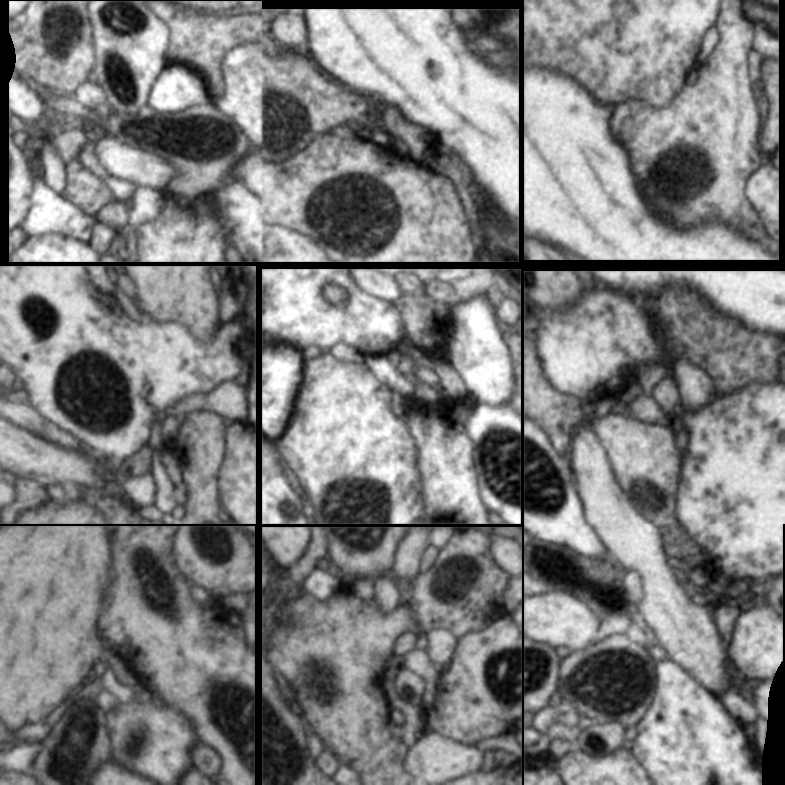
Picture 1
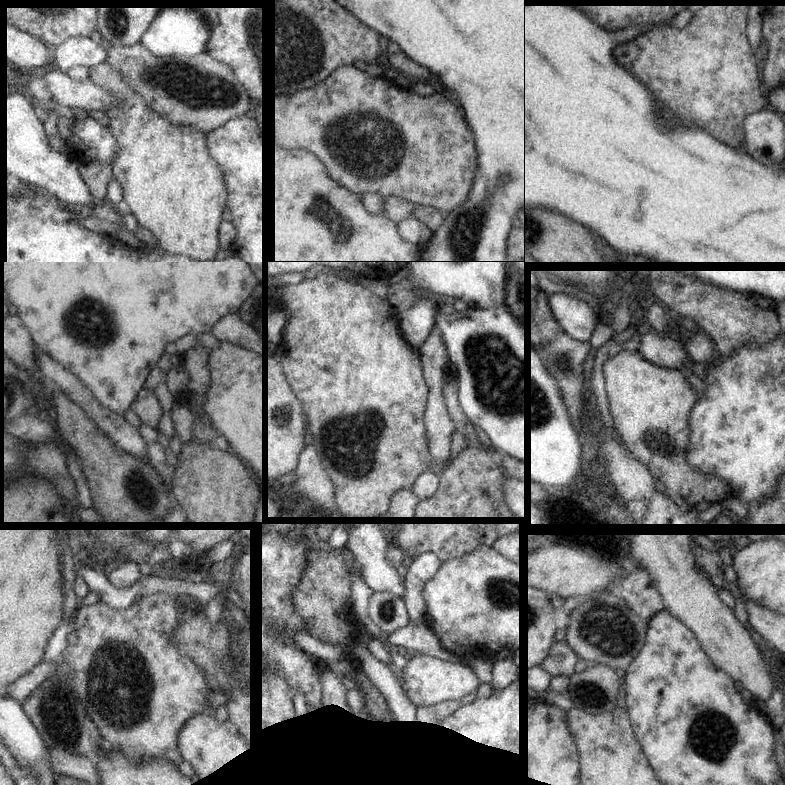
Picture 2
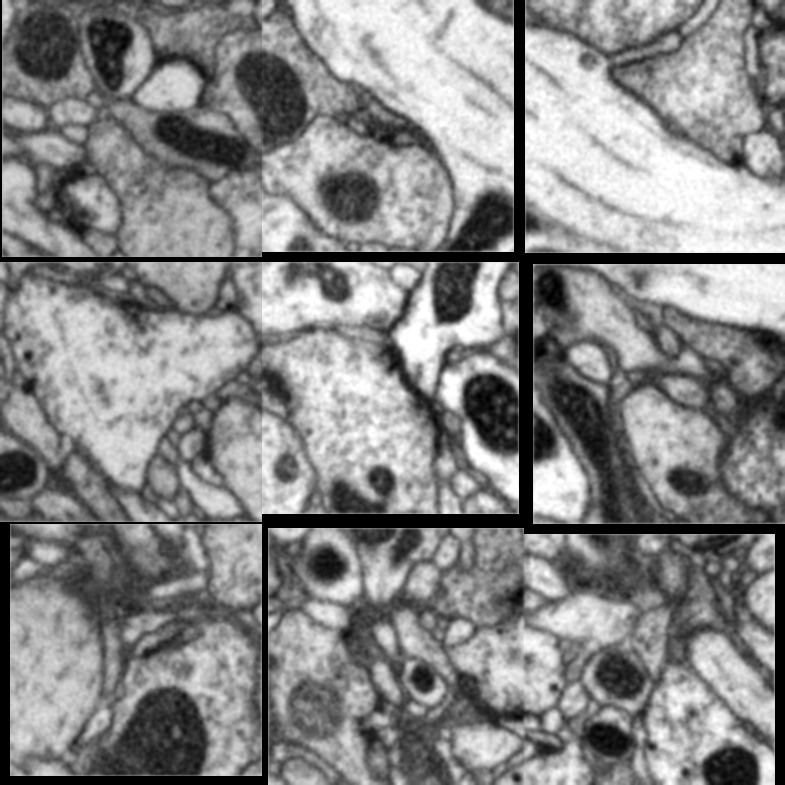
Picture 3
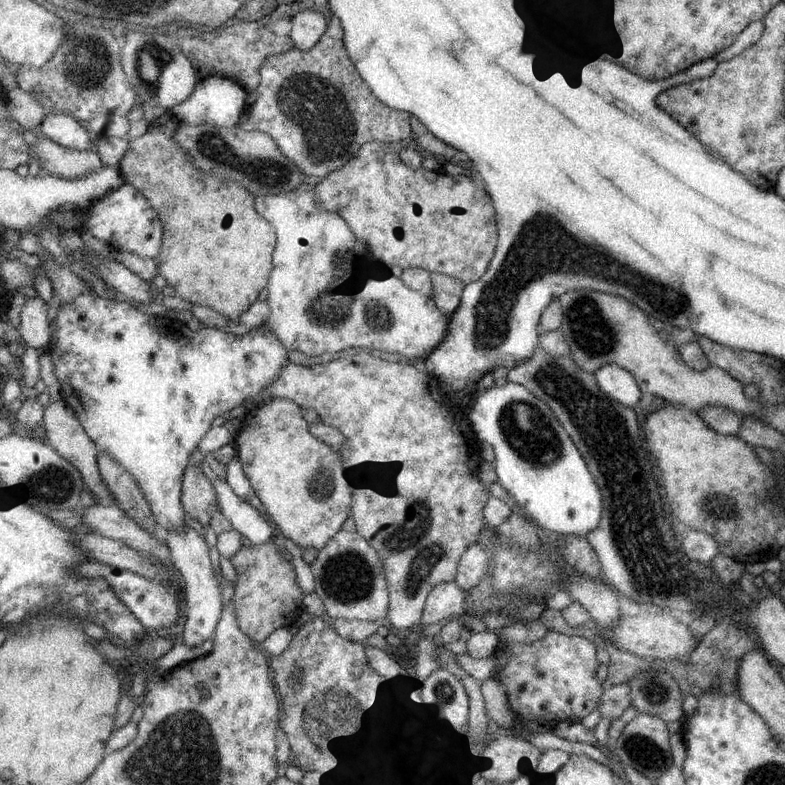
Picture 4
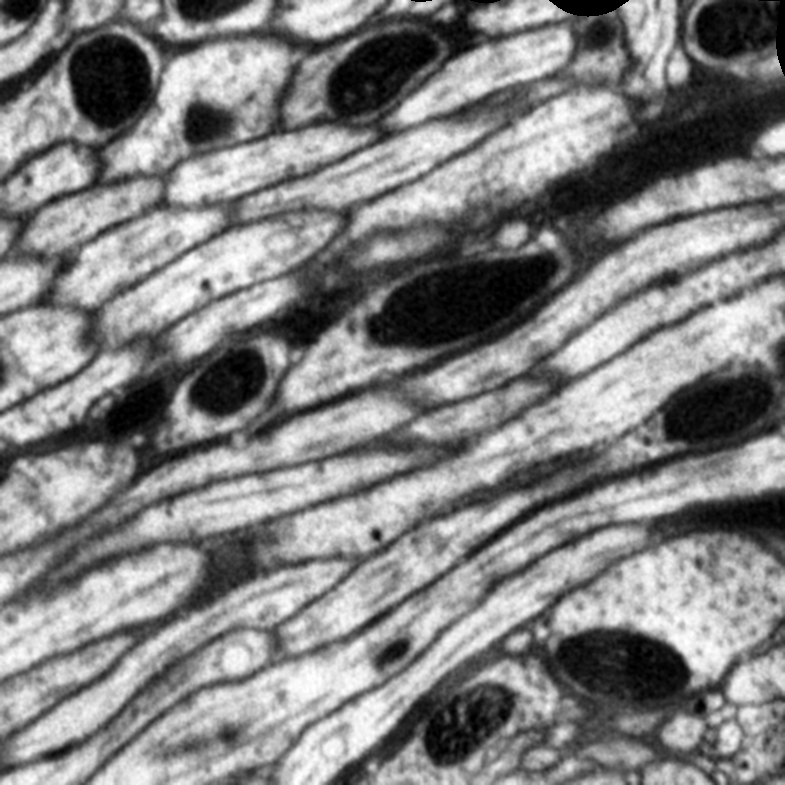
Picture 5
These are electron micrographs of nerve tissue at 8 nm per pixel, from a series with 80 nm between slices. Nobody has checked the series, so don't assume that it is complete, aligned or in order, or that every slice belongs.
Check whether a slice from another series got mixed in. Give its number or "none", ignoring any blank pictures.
5

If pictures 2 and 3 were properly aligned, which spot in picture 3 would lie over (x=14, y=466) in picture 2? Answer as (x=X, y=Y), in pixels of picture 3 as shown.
(x=38, y=531)

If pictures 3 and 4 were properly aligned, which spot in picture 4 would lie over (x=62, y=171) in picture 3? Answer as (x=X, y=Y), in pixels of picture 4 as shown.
(x=98, y=185)

